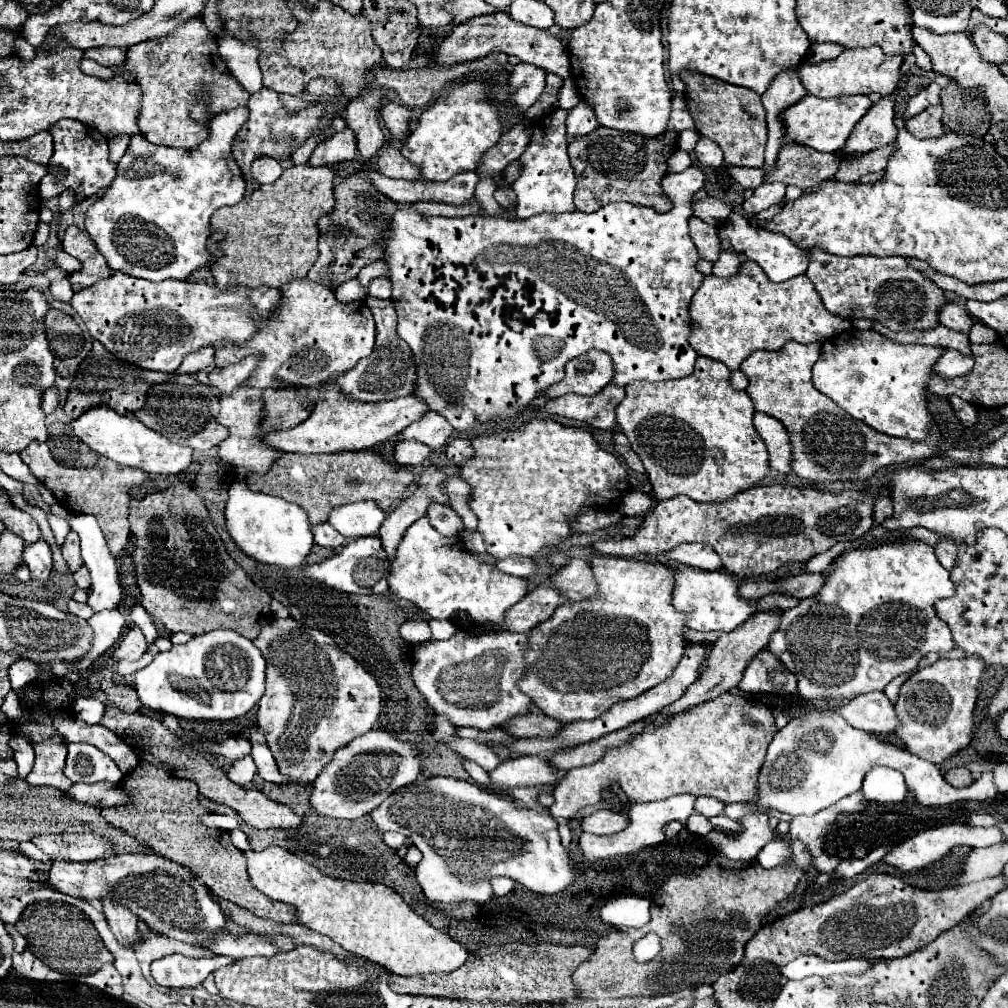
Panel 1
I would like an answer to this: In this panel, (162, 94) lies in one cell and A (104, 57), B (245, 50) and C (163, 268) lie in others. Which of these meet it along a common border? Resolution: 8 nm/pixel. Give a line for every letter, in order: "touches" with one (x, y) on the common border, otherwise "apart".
A: touches (124, 58)
B: touches (229, 69)
C: touches (175, 146)

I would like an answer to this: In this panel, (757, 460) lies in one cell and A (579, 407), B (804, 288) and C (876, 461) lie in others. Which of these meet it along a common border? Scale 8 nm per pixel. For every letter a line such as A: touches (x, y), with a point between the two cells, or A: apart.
A: touches (617, 405)
B: touches (716, 360)
C: touches (751, 400)

